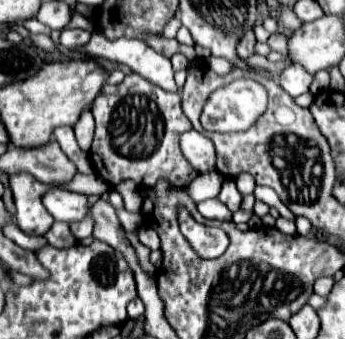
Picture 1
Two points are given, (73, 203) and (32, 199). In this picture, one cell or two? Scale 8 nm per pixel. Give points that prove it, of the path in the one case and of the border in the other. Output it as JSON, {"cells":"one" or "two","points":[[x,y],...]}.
{"cells":"two","points":[[55,221],[50,212],[46,210],[42,198],[43,193],[46,193],[47,189],[54,189],[58,186]]}

